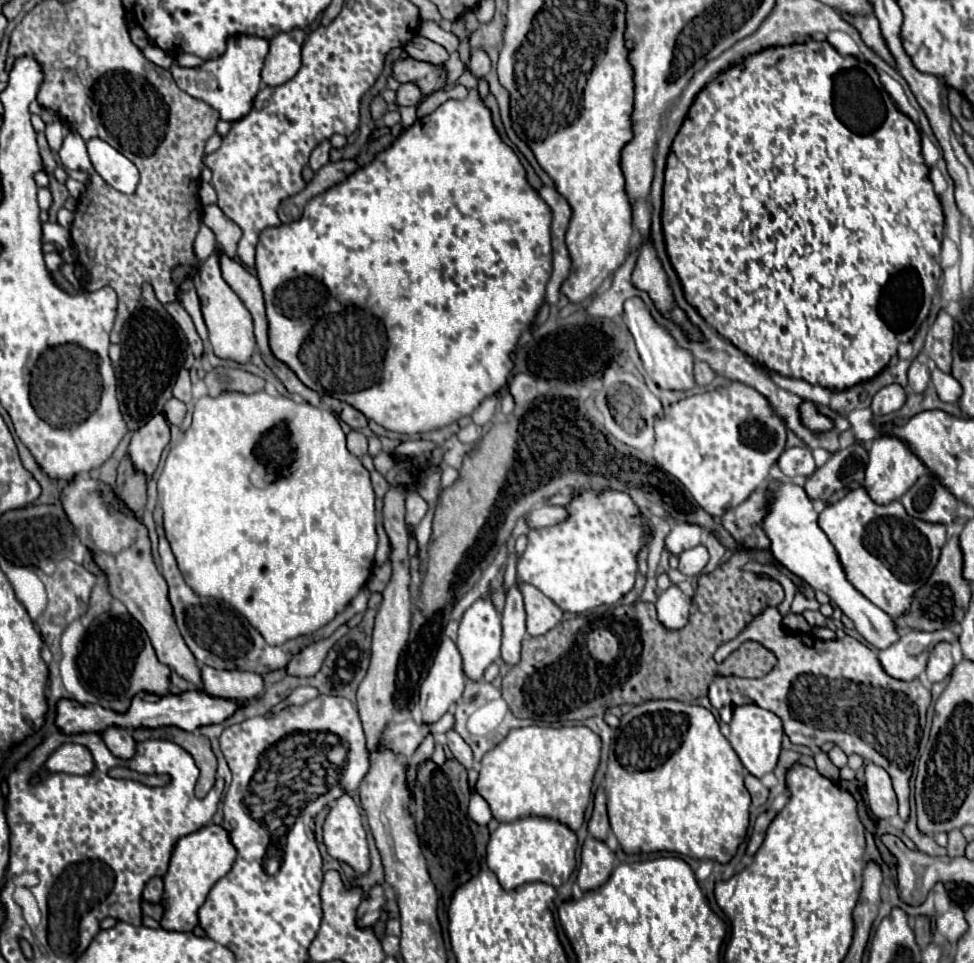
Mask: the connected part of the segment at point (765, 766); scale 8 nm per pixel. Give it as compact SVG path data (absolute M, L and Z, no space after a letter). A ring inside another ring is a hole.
M745 704L733 708L733 720L729 726L731 726L729 742L737 752L737 756L741 758L743 766L757 778L761 778L767 772L773 772L781 754L781 740L783 740L783 728L779 716L759 708L757 704Z

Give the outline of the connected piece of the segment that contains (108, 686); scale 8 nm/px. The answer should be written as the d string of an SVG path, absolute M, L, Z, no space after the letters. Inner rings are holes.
M113 606L93 620L81 638L75 666L83 686L101 700L131 700L137 692L169 692L171 670L157 660L147 634L123 606Z

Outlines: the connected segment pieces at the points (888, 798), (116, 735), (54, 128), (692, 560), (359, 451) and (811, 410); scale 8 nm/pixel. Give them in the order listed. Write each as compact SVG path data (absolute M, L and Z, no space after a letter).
M877 764L865 766L865 788L869 796L871 812L877 818L891 818L897 814L897 796L891 784L891 776Z
M107 728L107 732L101 734L107 748L121 760L131 760L137 752L137 744L129 730L125 728Z
M55 120L55 122L47 124L47 130L45 130L45 134L47 134L47 142L49 142L51 150L55 150L55 152L57 152L57 150L61 148L61 142L63 142L63 138L69 134L69 128L67 128L63 122Z
M699 544L699 546L687 550L687 552L683 552L683 554L679 556L679 572L687 574L687 576L697 576L697 574L701 574L701 570L705 568L707 560L709 560L707 548Z
M353 430L353 432L347 434L347 448L349 448L351 454L361 458L363 454L367 454L367 438L361 432Z
M803 398L803 402L799 404L799 418L801 418L801 424L815 434L823 434L835 428L835 422L823 412L819 412L817 404L807 398Z

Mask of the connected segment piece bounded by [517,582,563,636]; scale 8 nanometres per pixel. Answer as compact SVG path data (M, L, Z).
M517 582L517 586L525 602L529 636L543 636L549 630L553 630L561 622L563 610L551 598L547 598L539 588L527 582Z

